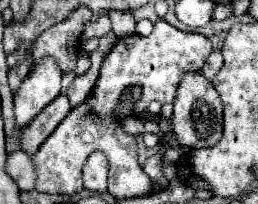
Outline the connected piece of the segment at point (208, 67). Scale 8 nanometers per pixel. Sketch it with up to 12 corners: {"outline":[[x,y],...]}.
{"outline":[[218,48],[210,52],[200,72],[214,80],[222,68],[222,54]]}

